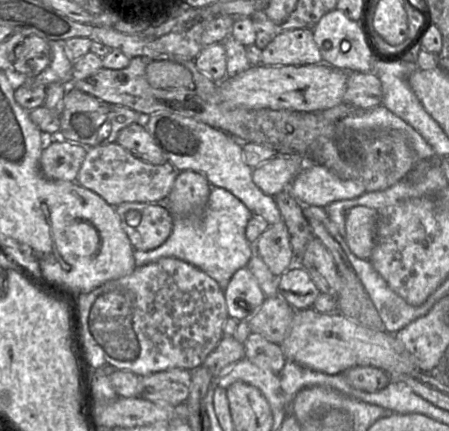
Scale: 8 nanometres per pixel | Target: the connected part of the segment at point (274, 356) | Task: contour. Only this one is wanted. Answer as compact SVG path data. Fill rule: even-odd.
M250 333L244 342L245 358L262 369L279 374L286 359L279 344L270 342L262 335Z

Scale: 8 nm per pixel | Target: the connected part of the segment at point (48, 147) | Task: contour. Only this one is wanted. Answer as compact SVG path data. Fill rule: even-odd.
M48 139L40 157L42 175L51 180L76 182L87 148L62 140Z

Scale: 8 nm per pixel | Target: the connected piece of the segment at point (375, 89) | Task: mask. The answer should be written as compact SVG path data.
M348 73L344 102L356 109L369 109L382 105L382 99L382 85L375 74Z

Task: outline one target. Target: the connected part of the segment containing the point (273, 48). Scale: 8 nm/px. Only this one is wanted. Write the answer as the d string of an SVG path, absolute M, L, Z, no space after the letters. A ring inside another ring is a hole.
M309 28L286 30L262 49L261 64L305 65L321 63L322 56Z

